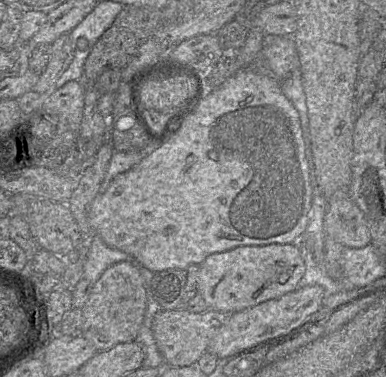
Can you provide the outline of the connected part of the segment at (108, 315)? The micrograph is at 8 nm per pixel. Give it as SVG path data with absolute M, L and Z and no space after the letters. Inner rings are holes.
M119 262L104 271L94 283L90 296L82 308L84 326L82 336L91 341L97 352L135 341L147 307L146 284L138 267L130 262Z

